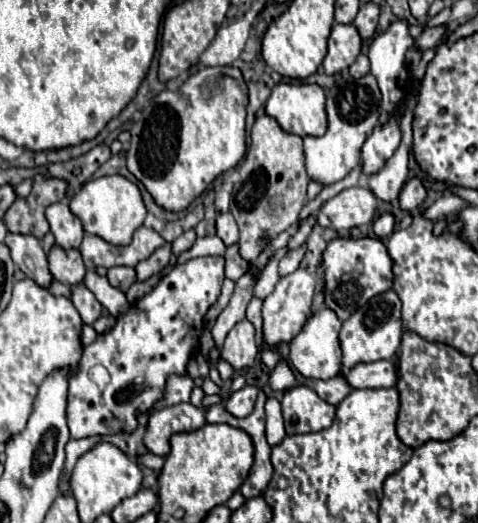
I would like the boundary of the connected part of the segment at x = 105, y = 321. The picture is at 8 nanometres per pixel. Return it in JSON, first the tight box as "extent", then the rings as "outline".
{"extent":[93,314,115,334],"outline":[[[103,314],[103,316],[99,316],[99,318],[95,320],[95,324],[93,324],[93,328],[95,328],[99,334],[111,330],[113,326],[115,326],[115,318],[113,318],[111,314]]]}

